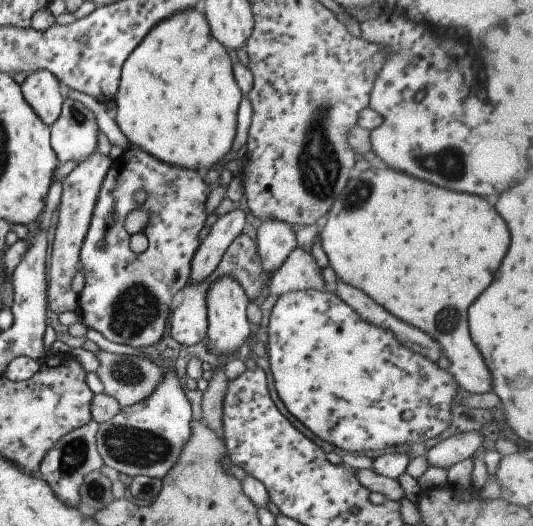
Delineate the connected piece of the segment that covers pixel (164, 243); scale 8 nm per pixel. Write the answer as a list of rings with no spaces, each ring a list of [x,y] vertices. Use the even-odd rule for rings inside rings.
[[[128,145],[111,161],[79,249],[81,273],[85,281],[82,290],[77,294],[77,307],[86,325],[98,331],[108,341],[130,347],[148,347],[160,339],[164,333],[166,317],[171,311],[168,308],[170,300],[187,283],[191,259],[200,243],[198,233],[205,227],[207,214],[204,210],[204,201],[210,189],[211,186],[202,180],[200,171],[158,161],[138,146]],[[136,208],[145,209],[149,213],[148,225],[143,231],[147,247],[138,254],[128,248],[131,235],[123,228],[125,217]]]

